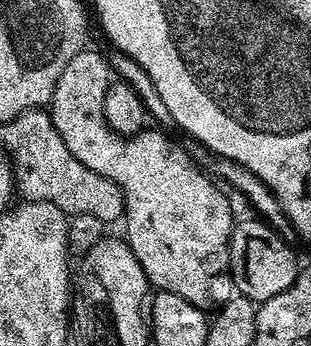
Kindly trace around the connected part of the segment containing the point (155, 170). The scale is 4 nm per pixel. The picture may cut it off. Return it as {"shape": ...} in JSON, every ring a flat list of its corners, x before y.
{"shape":[[85,50,74,54,74,58,70,58,70,62,66,62,66,70,62,70,62,78,58,78,58,86,54,86,54,94,52,95,52,103,50,105,50,115,54,126,58,130,58,134,62,134,62,142,66,142,66,150,70,150,70,154,74,154,74,158,78,158,78,162,82,162,86,166,90,166,90,170,94,170,98,174,102,174,106,178,110,178,124,192,124,214,122,217,122,225,128,233,126,239,128,245,134,250,134,254,138,258,138,262,142,266,142,270,148,275,149,285,153,289,161,292,169,292,170,294,178,294,178,298,186,298,186,302,190,302,194,306,205,310,215,310,220,305,233,296,234,289,232,287,232,267,230,266,230,242,232,241,232,230,234,227,234,219,232,220,232,208,228,205,228,200,215,188,213,177,205,174,201,167,195,163,183,151,181,145,175,140,172,141,168,134,163,131,147,132,141,130,135,135,123,136,115,132,107,124,104,117,103,103,106,99,108,85,114,80,113,69,109,65,109,57,103,52,91,52]]}

